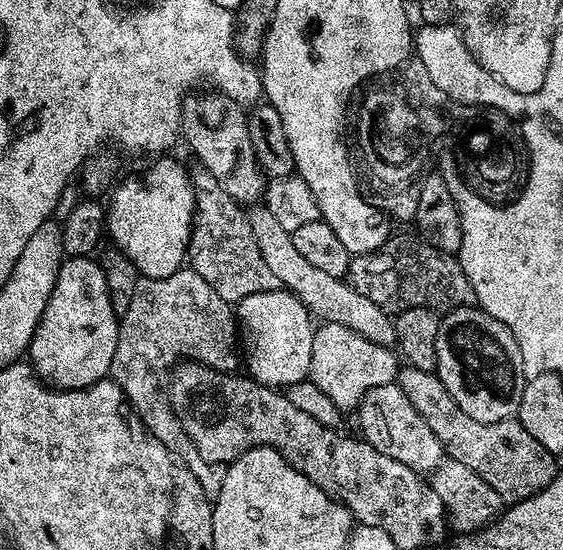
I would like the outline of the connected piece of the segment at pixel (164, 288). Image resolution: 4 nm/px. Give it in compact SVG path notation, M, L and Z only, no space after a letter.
M180 270L169 274L169 278L140 278L137 290L133 290L129 310L121 314L117 350L113 350L109 376L121 386L127 403L144 428L157 438L157 442L164 444L172 456L186 464L193 478L201 482L201 490L205 490L207 499L214 502L217 494L221 494L221 482L227 469L222 464L210 464L201 458L165 395L169 370L180 362L204 364L218 372L234 373L238 369L235 367L241 364L237 351L236 313L232 305L227 304L225 298L221 298L221 294L217 294L217 290L196 272Z

